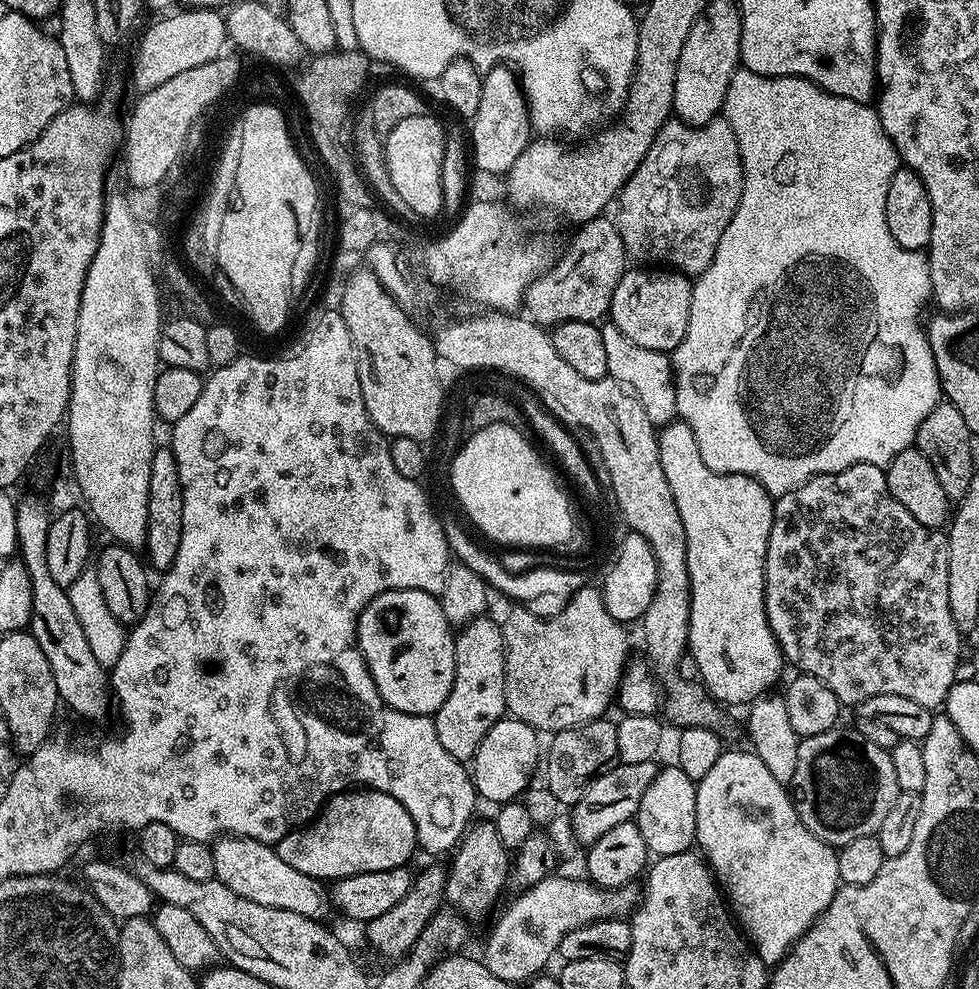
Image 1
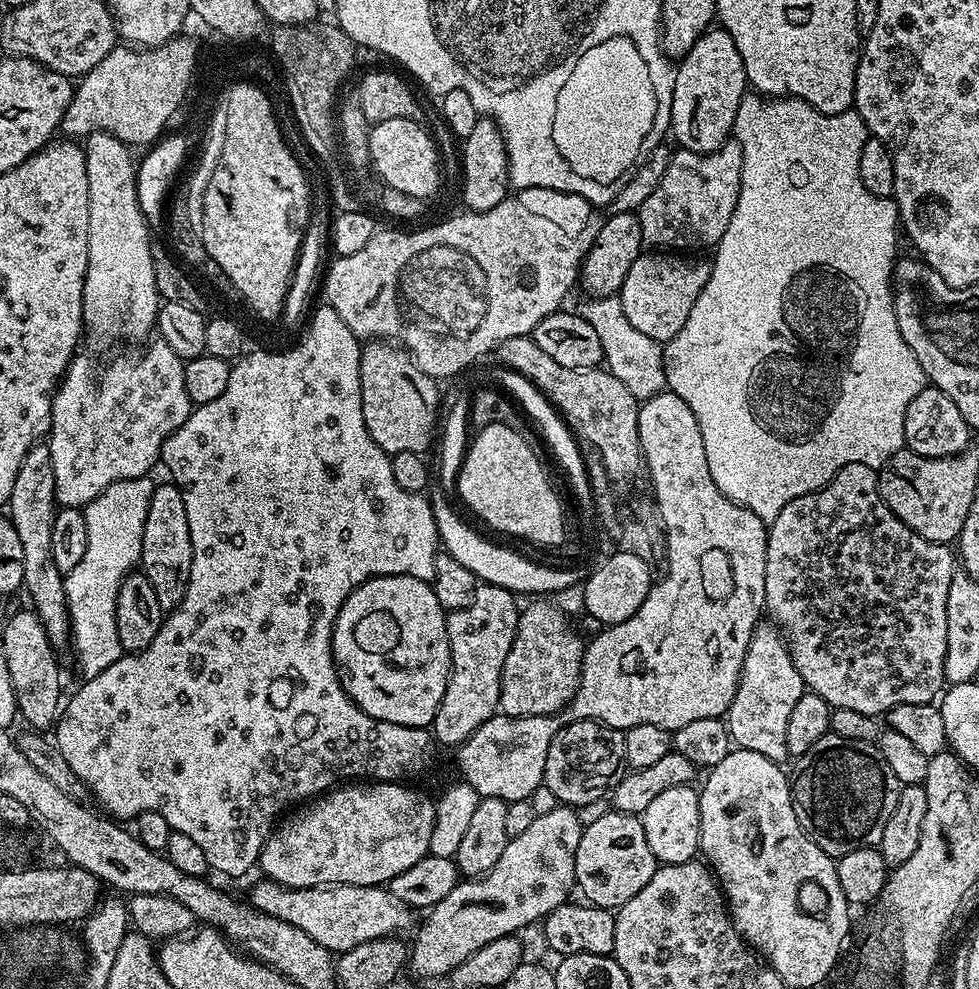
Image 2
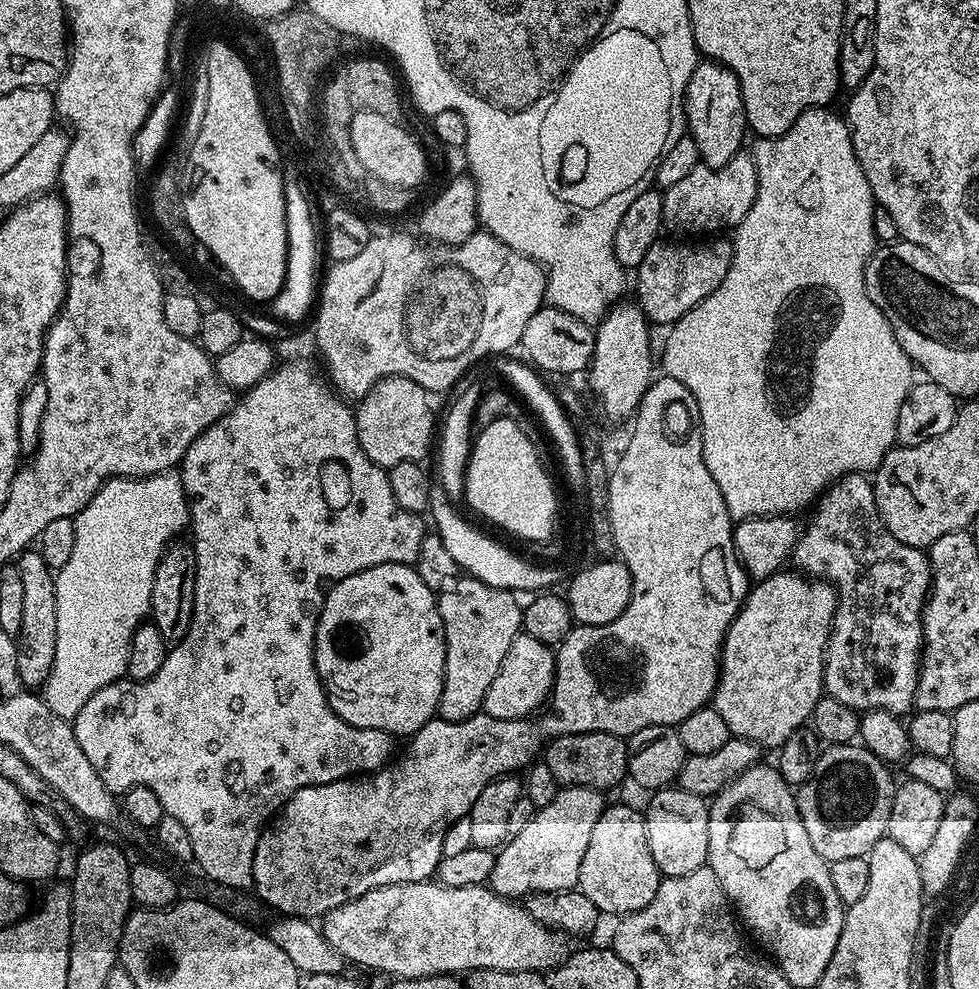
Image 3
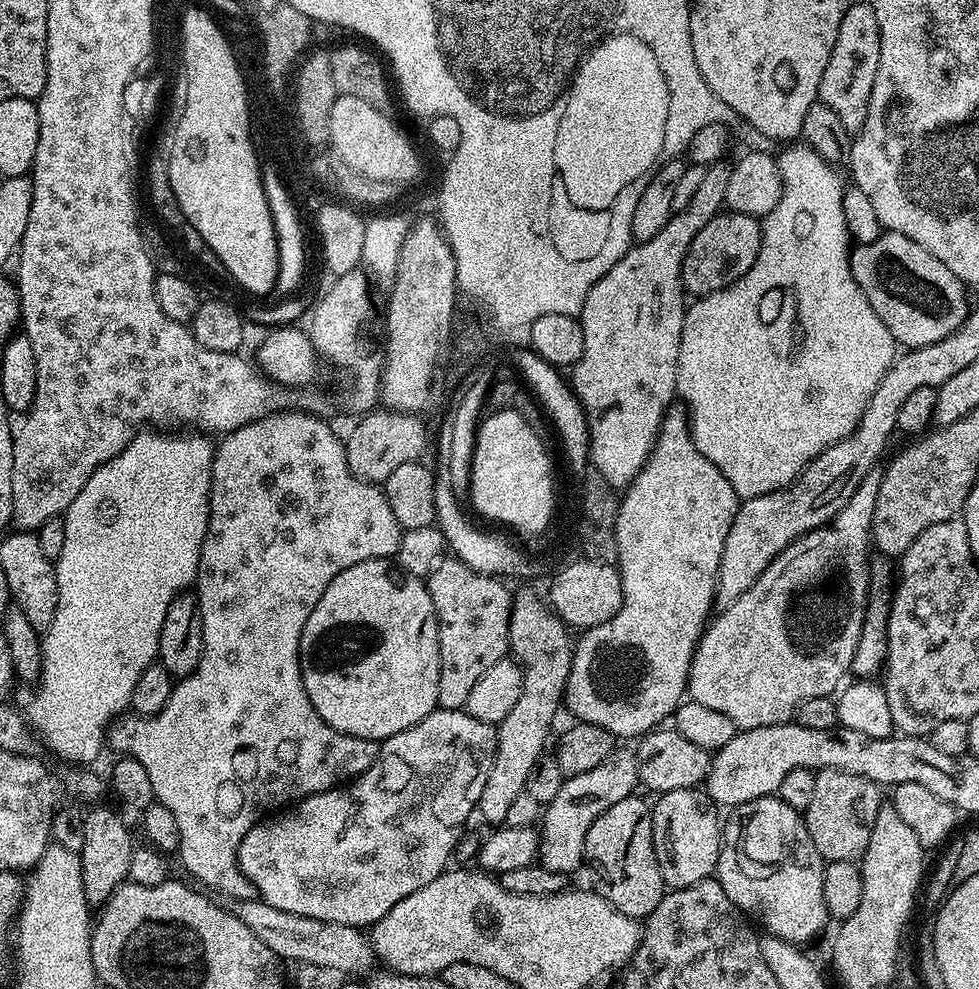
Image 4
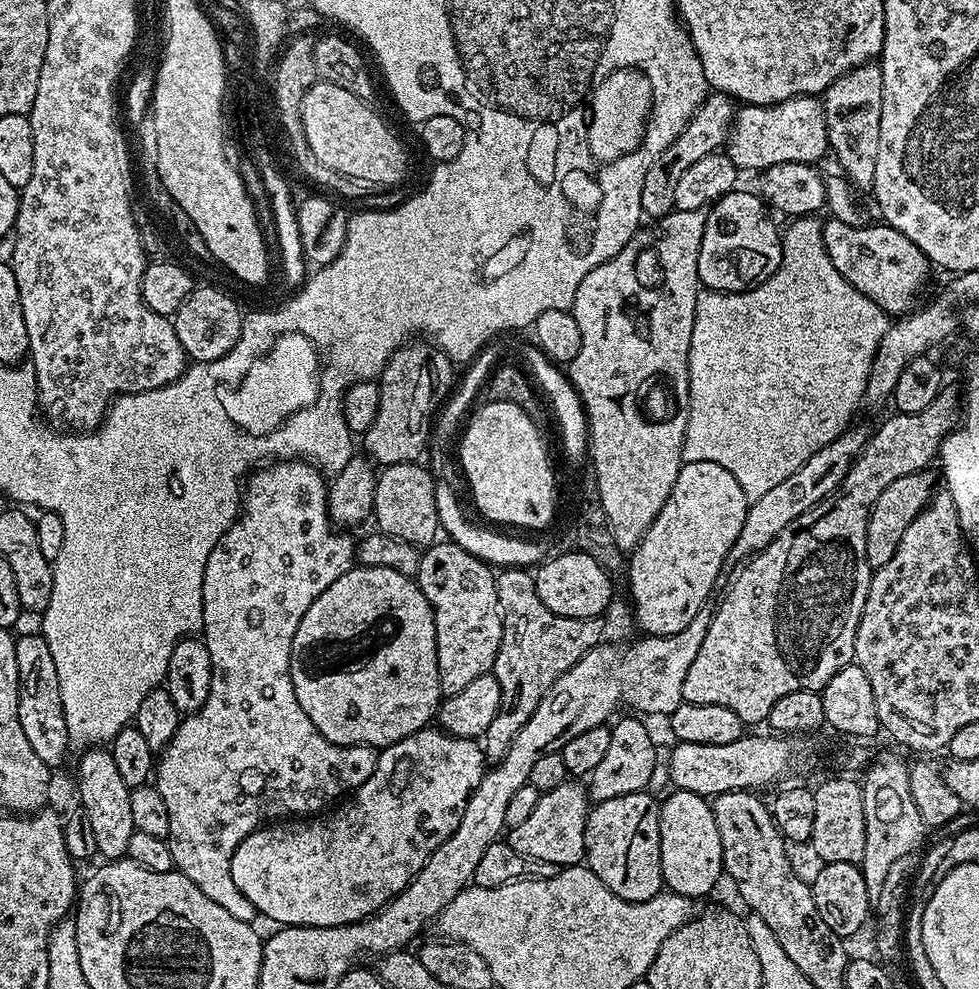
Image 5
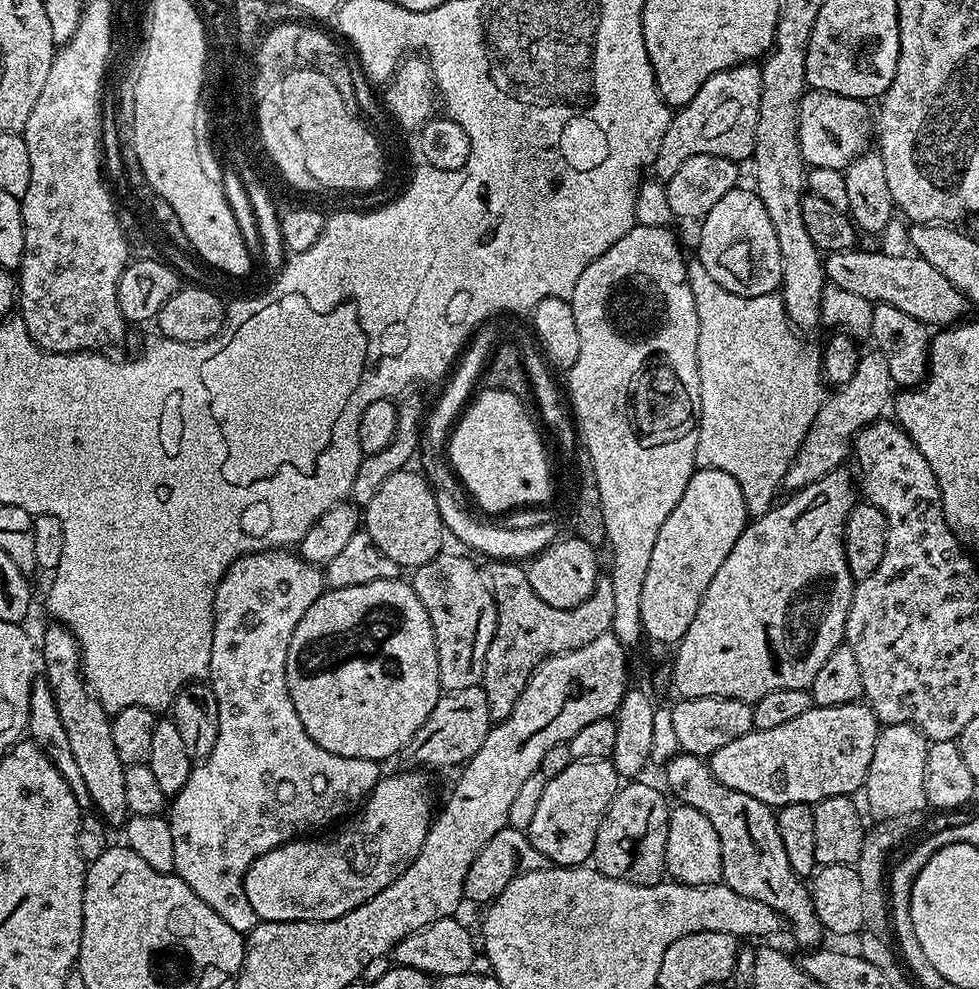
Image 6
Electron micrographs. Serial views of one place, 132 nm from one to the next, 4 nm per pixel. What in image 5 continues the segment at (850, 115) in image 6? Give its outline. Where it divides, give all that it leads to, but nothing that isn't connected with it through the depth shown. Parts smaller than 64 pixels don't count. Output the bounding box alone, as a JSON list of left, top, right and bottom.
[726,96,829,170]

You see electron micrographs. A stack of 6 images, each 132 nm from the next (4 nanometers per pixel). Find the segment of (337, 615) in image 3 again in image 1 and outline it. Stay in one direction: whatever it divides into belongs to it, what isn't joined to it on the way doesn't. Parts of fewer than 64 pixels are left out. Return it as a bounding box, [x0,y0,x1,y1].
[356,588,456,716]

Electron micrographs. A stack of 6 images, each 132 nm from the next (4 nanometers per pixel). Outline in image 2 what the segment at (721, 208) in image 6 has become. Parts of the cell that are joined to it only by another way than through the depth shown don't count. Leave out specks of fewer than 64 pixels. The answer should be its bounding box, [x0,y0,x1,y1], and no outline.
[618,250,712,342]

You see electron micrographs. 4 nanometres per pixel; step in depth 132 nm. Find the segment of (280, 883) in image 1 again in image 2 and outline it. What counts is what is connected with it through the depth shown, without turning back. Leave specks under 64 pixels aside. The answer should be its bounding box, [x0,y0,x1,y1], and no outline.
[251,878,413,954]

